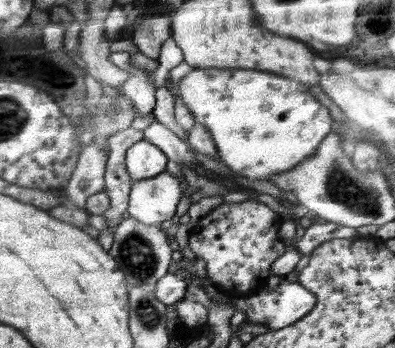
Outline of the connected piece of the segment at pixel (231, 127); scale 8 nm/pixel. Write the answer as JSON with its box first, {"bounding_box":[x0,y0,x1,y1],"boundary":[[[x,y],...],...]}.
{"bounding_box":[178,68,334,179],"boundary":[[[193,68],[179,81],[178,89],[195,122],[200,122],[211,133],[217,157],[241,176],[249,176],[249,170],[255,172],[251,174],[253,178],[267,179],[271,174],[291,170],[301,160],[315,154],[316,148],[320,146],[319,142],[327,138],[334,122],[327,107],[321,106],[303,83],[272,72],[246,68]]]}

